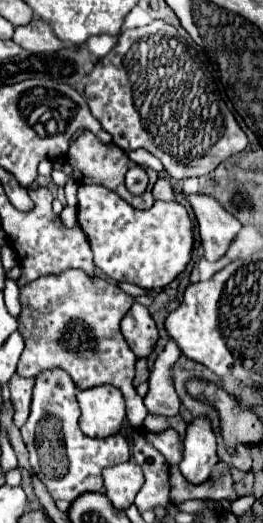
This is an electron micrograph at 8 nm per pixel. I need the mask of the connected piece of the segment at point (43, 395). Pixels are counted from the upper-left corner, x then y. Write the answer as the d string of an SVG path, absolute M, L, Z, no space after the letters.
M63 369L39 373L35 377L31 413L21 427L35 473L43 479L53 499L65 499L69 503L83 493L99 493L103 487L101 471L131 459L131 447L125 433L115 433L105 439L89 439L83 435L79 429L79 405L75 395L75 383Z

